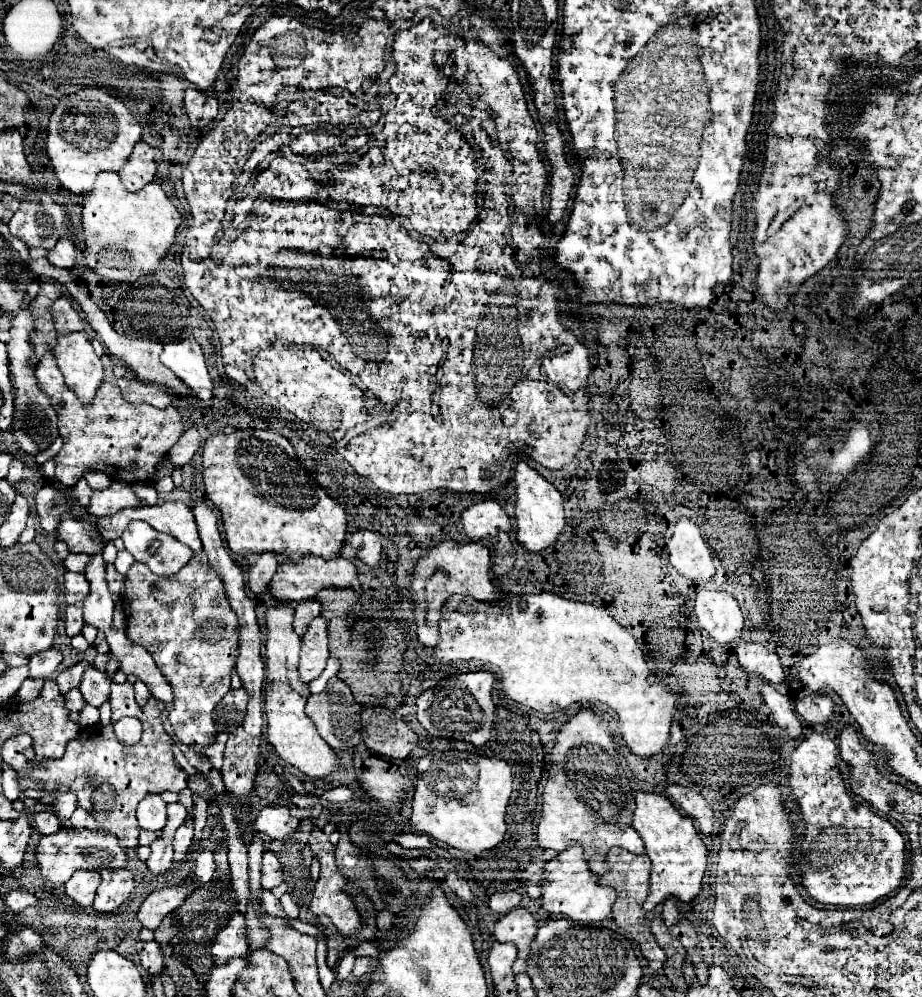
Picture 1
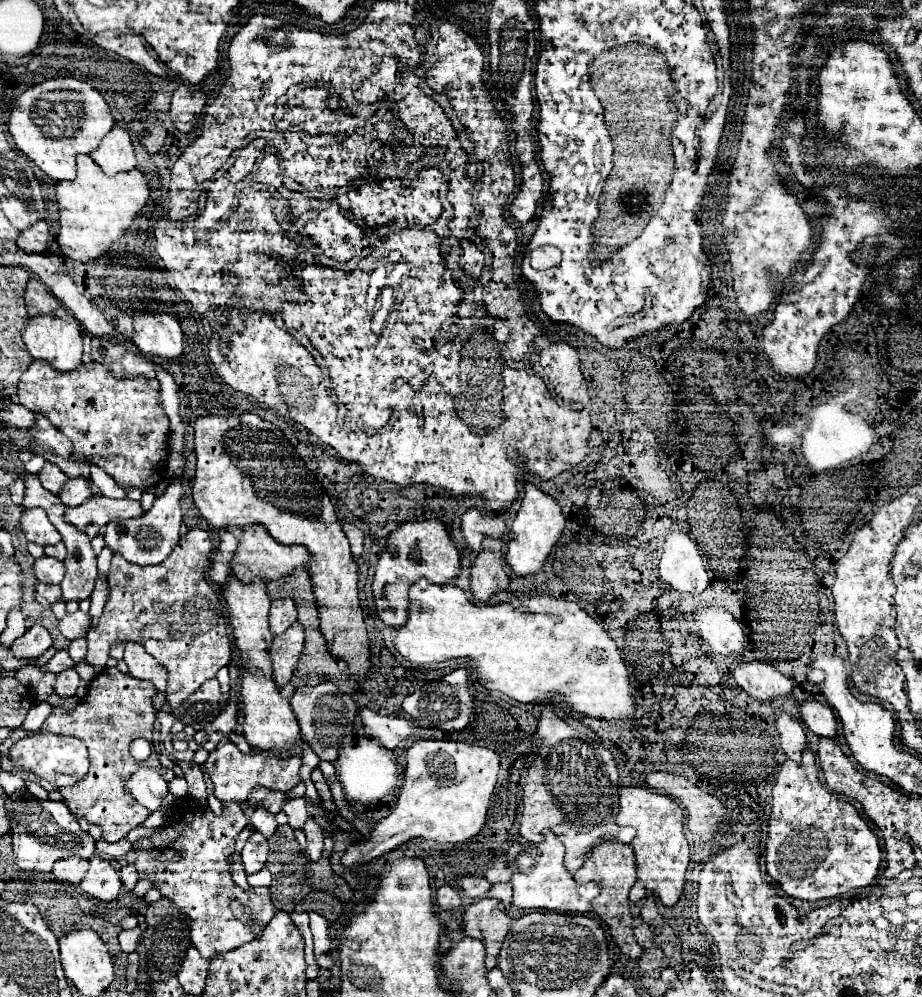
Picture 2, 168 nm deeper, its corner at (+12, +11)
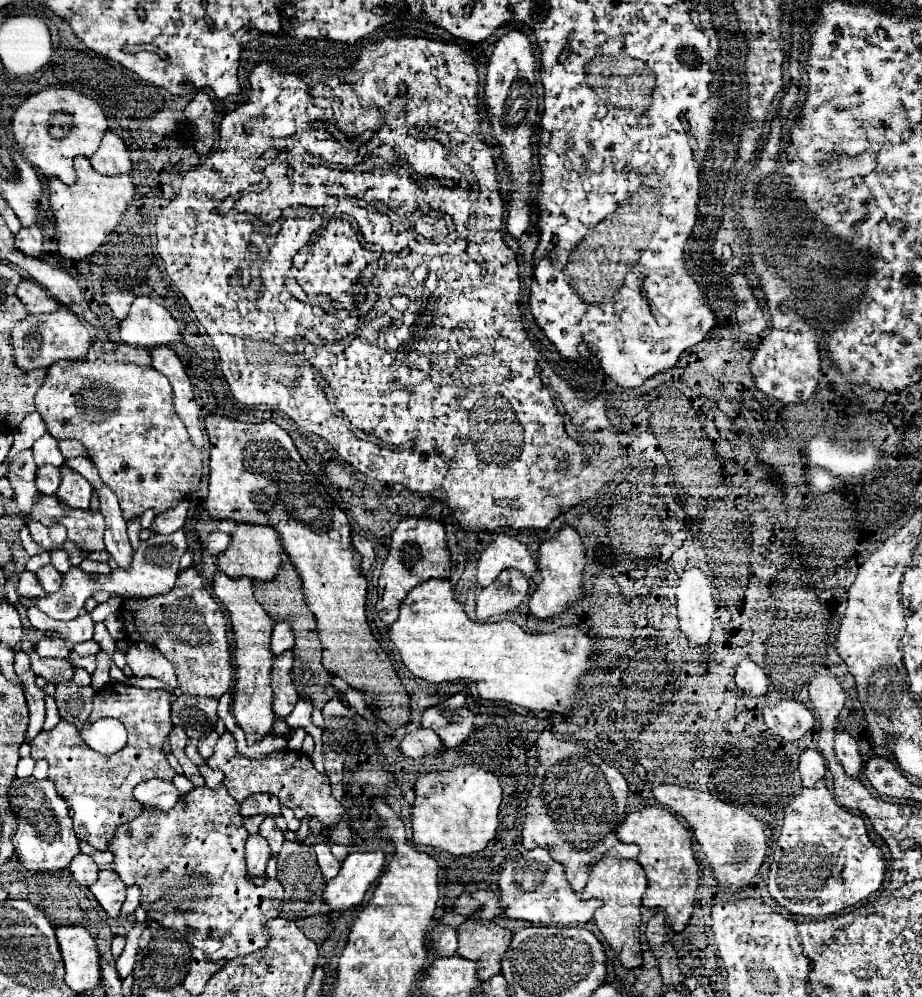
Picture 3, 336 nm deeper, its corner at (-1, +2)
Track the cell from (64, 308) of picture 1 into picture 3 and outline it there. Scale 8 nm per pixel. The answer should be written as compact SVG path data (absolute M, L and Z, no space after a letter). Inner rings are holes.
M29 277L17 285L17 297L29 309L29 313L53 313L59 309L59 303Z

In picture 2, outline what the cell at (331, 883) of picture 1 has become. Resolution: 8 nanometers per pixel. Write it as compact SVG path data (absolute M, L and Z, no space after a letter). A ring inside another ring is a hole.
M292 798L284 808L282 808L288 816L288 824L294 830L302 830L304 822L308 820L308 810L306 810L306 800L304 798Z

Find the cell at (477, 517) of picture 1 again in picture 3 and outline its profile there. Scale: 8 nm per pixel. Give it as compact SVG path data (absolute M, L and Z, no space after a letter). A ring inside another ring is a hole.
M499 533L493 543L483 551L477 563L477 583L481 587L487 587L505 569L517 569L527 579L533 579L537 573L537 561L533 559L527 545L519 543L507 533Z

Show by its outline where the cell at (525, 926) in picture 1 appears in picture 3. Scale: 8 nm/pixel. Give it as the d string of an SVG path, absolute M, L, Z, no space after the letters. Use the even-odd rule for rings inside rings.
M467 919L457 927L459 949L457 955L479 961L481 969L477 969L477 977L487 981L489 977L501 971L501 959L511 943L511 931L491 923L479 923L475 919Z

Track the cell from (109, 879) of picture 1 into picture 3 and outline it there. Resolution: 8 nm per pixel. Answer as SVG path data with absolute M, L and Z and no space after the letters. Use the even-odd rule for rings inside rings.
M103 869L99 873L99 879L93 885L89 885L89 889L95 895L95 899L99 901L99 905L107 911L109 917L119 915L119 909L125 901L127 887L123 885L123 881L117 877L113 869Z

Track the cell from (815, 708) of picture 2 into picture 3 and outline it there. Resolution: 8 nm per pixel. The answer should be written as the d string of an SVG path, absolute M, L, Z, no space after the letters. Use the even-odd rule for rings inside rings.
M837 733L835 737L835 755L843 765L849 777L859 777L863 771L863 757L857 749L857 741L849 733Z

